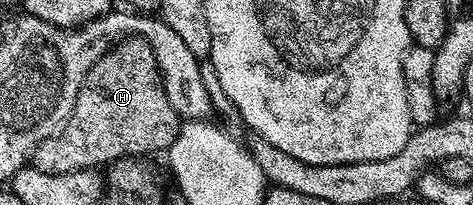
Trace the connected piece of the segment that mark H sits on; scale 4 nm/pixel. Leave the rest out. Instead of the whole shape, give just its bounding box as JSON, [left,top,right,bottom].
[32,37,180,173]

